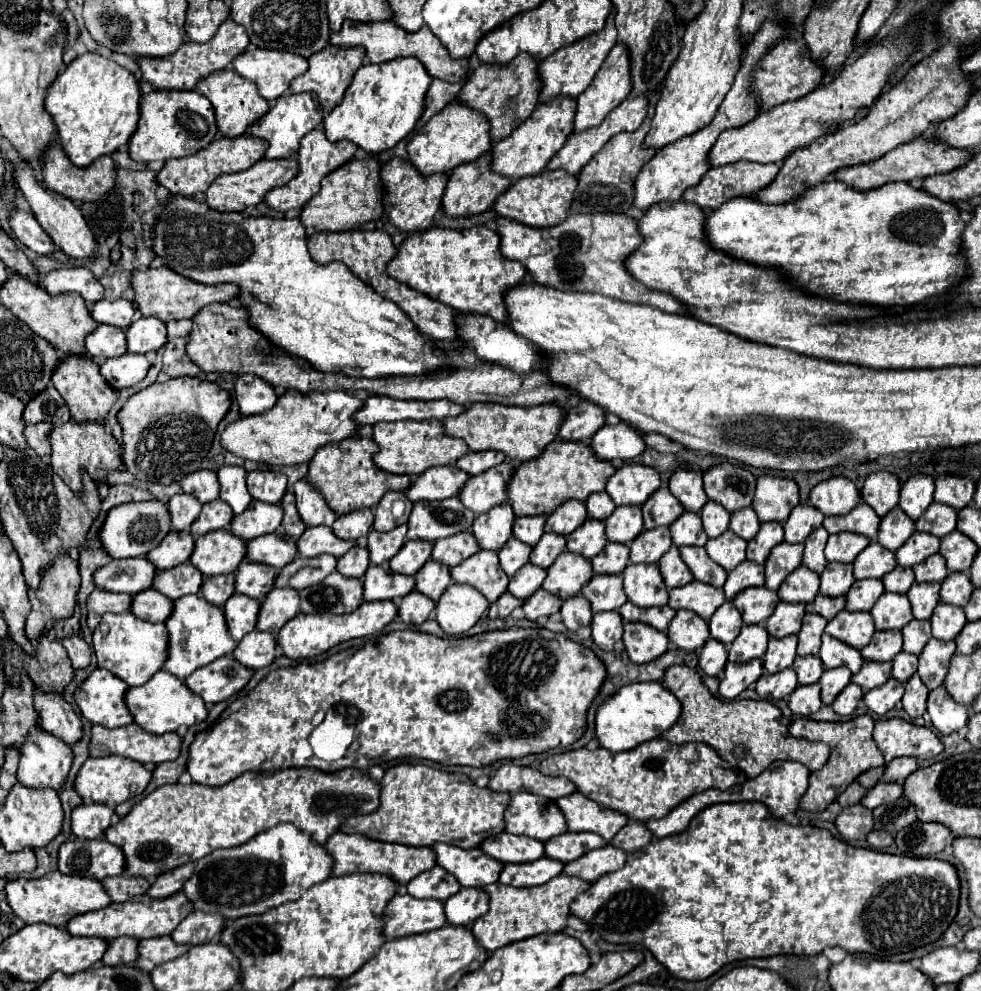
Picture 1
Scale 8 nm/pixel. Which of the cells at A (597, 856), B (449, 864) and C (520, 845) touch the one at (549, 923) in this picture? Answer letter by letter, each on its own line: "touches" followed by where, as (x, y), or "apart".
A: touches (577, 877)
B: touches (490, 883)
C: apart

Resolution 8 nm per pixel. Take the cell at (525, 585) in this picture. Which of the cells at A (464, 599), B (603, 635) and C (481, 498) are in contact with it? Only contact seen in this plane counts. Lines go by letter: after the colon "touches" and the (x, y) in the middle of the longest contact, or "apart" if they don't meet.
A: apart
B: apart
C: apart

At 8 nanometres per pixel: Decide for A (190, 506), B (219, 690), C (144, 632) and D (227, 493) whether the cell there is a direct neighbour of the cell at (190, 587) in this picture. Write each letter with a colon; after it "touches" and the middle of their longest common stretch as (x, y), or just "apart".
A: apart
B: apart
C: apart
D: apart

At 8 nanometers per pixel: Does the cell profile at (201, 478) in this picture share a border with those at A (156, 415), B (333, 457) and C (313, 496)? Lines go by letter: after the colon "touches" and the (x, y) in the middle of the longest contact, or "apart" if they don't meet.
A: touches (189, 473)
B: apart
C: apart

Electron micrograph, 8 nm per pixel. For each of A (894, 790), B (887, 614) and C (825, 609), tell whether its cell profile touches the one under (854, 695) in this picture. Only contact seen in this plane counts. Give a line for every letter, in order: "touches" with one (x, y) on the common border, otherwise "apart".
A: apart
B: apart
C: apart

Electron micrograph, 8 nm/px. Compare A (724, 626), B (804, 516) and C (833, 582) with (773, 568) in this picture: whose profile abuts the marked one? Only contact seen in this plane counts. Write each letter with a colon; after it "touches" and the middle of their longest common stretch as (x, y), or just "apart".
A: apart
B: touches (793, 543)
C: apart

